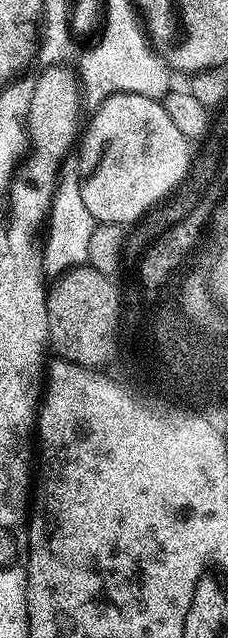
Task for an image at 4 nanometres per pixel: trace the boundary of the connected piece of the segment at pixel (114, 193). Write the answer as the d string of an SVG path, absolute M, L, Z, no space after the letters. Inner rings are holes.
M139 93L109 95L96 106L95 111L97 113L90 121L81 143L82 172L79 182L83 205L97 223L133 225L162 201L168 200L184 182L190 170L191 143L183 137L183 133L179 133L175 121L167 117L167 109L161 99L143 97Z

